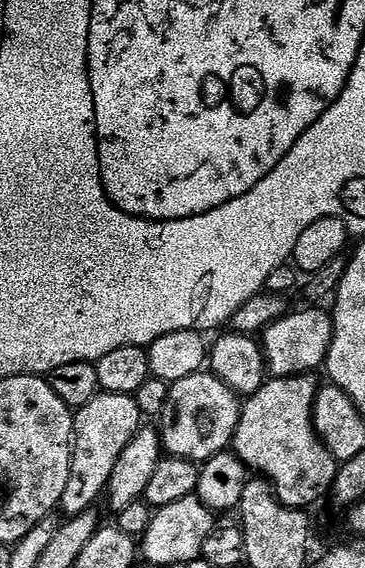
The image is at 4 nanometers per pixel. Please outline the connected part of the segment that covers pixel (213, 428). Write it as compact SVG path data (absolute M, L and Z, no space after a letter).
M203 370L172 382L167 390L168 401L164 404L158 431L168 456L203 462L225 451L235 441L242 400L226 382L213 376L211 371Z

